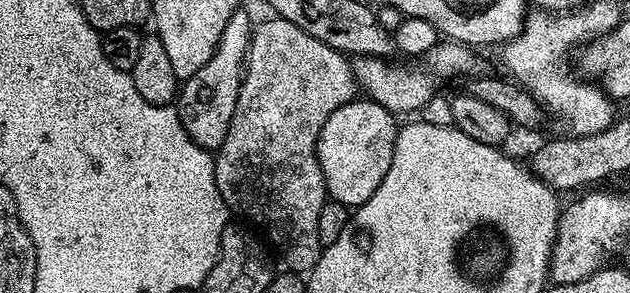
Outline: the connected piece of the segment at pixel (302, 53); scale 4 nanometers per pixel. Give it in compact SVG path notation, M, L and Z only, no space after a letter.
M267 16L263 23L256 25L251 31L251 48L247 51L247 60L243 71L243 83L237 96L237 108L233 108L233 120L229 120L229 132L225 132L225 140L221 140L218 150L214 151L215 160L215 183L225 200L228 211L232 215L240 214L244 218L244 223L252 222L254 229L266 241L271 241L279 249L279 254L283 257L283 262L288 271L294 272L300 276L306 275L317 264L317 260L323 255L323 245L317 236L317 220L321 216L321 208L329 201L325 176L321 172L321 164L317 160L317 140L325 120L339 106L344 106L350 102L356 101L357 83L355 71L348 55L340 54L338 50L329 48L329 44L321 44L317 36L309 36L309 32L301 32L297 24L289 24L289 20L278 16Z

